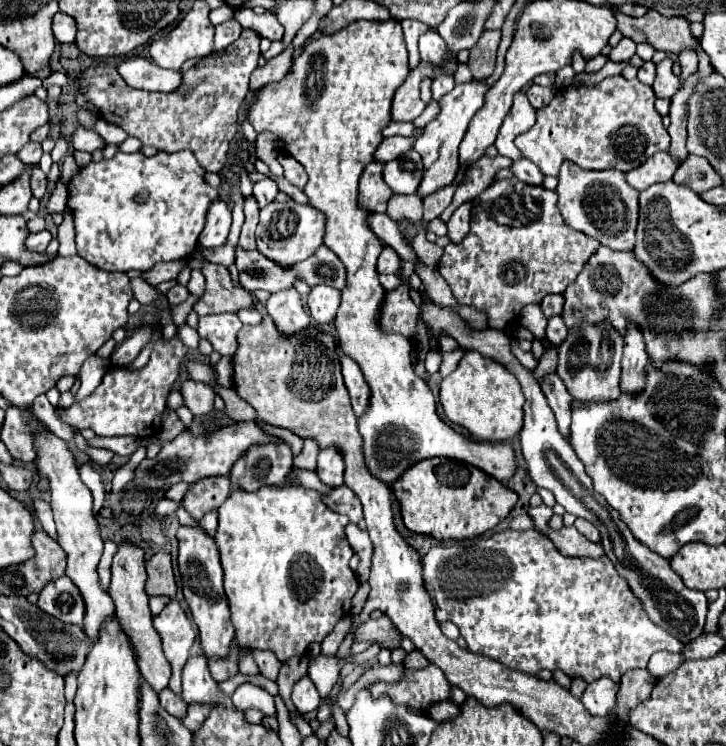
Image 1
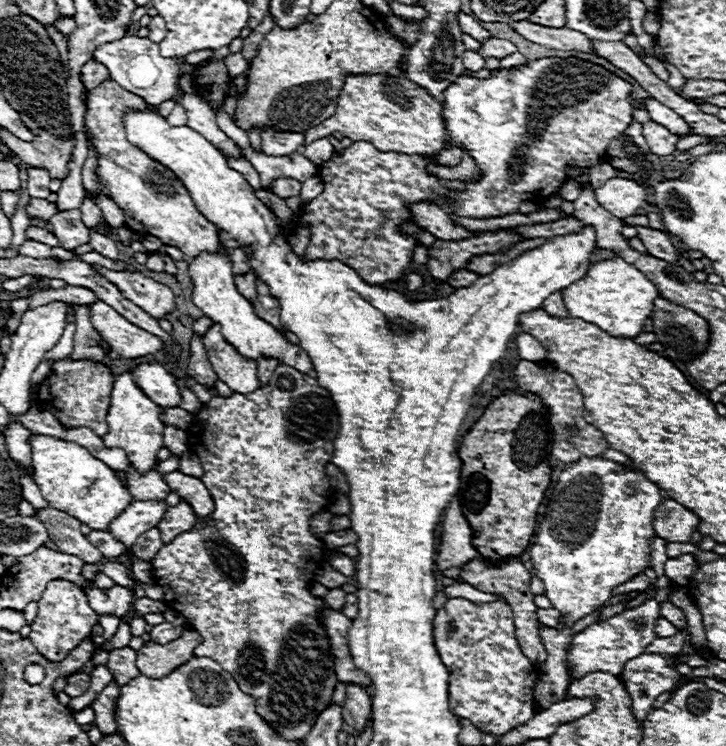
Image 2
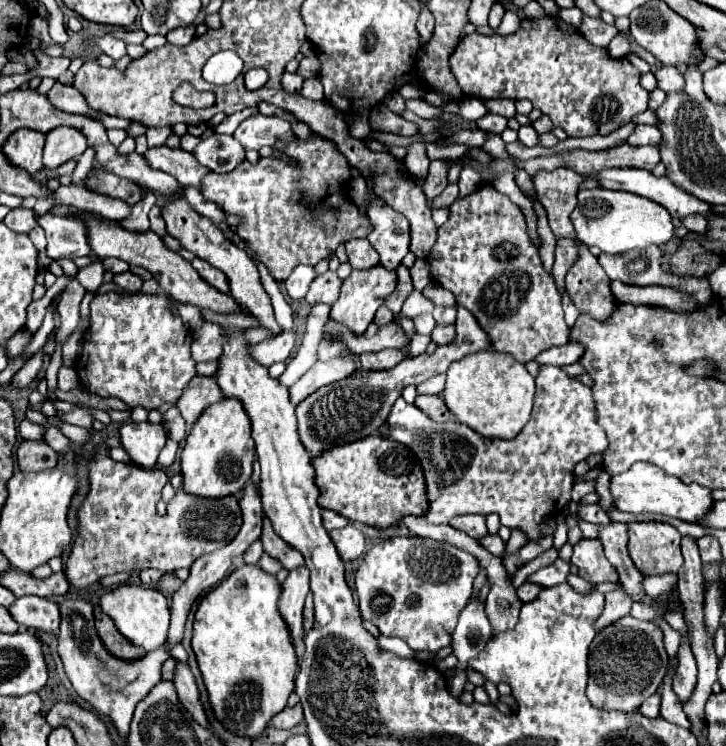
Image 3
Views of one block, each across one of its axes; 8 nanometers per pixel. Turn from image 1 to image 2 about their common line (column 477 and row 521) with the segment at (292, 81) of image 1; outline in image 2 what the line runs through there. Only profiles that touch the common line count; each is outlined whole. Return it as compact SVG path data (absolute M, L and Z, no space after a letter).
M454 498L442 516L442 532L440 532L436 564L440 570L452 566L460 568L462 564L474 560L476 556L478 552L472 546L472 528L462 516L460 502Z

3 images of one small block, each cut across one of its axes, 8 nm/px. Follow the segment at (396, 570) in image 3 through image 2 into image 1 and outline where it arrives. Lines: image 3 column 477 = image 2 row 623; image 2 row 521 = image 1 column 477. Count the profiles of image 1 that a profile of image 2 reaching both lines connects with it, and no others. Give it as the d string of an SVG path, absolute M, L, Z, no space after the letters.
M500 530L494 532L488 538L480 538L474 542L454 542L450 546L434 546L424 558L424 582L428 588L428 594L432 596L434 608L436 608L436 618L438 622L454 622L460 628L460 634L466 638L468 642L468 650L488 656L492 660L498 660L500 664L508 666L510 670L518 670L524 674L538 674L540 670L562 670L568 676L576 676L576 678L584 678L588 684L594 682L594 678L602 678L608 676L614 682L620 682L620 678L624 676L624 672L634 670L634 668L646 668L650 656L658 650L668 650L668 652L680 652L682 650L682 642L678 642L674 636L670 636L666 630L662 630L660 626L656 626L654 622L650 622L650 618L646 616L646 612L642 610L642 604L638 598L634 598L632 590L626 586L626 580L620 578L610 562L610 558L602 556L602 558L570 558L564 556L556 550L556 546L550 542L550 538L546 538L546 534L538 532L538 530Z

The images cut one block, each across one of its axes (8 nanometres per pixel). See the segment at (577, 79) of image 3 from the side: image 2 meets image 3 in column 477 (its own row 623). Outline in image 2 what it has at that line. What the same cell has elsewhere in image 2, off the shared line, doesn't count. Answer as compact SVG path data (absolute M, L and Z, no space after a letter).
M52 580L46 586L46 592L38 600L38 616L32 622L30 640L38 648L42 656L48 660L64 660L68 652L82 642L82 638L90 636L92 626L98 624L98 614L90 608L82 588L76 584L70 584L68 580Z

